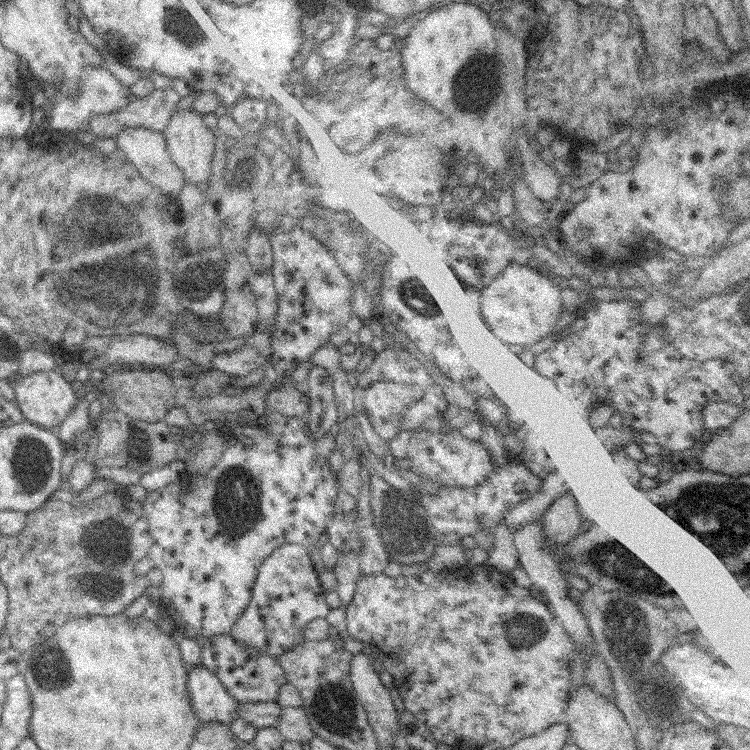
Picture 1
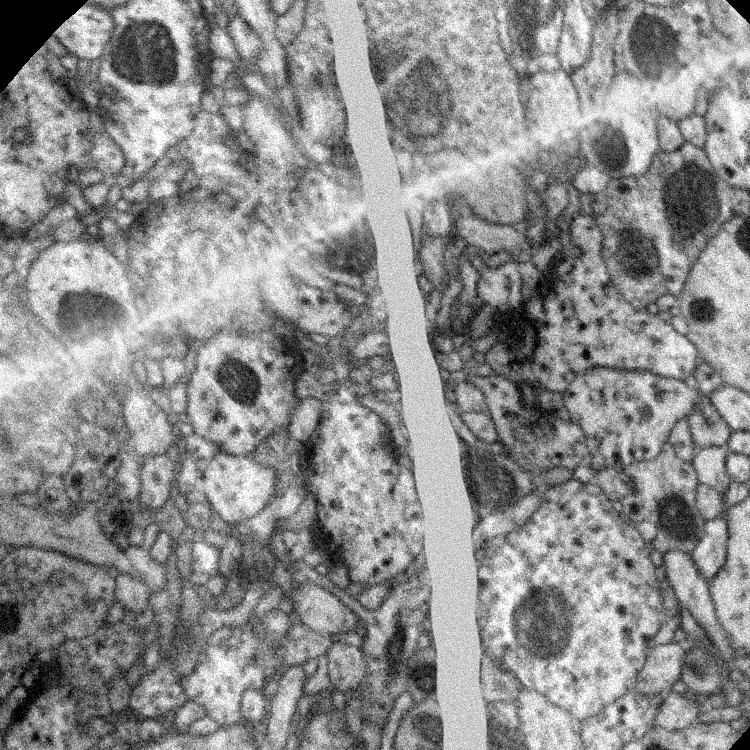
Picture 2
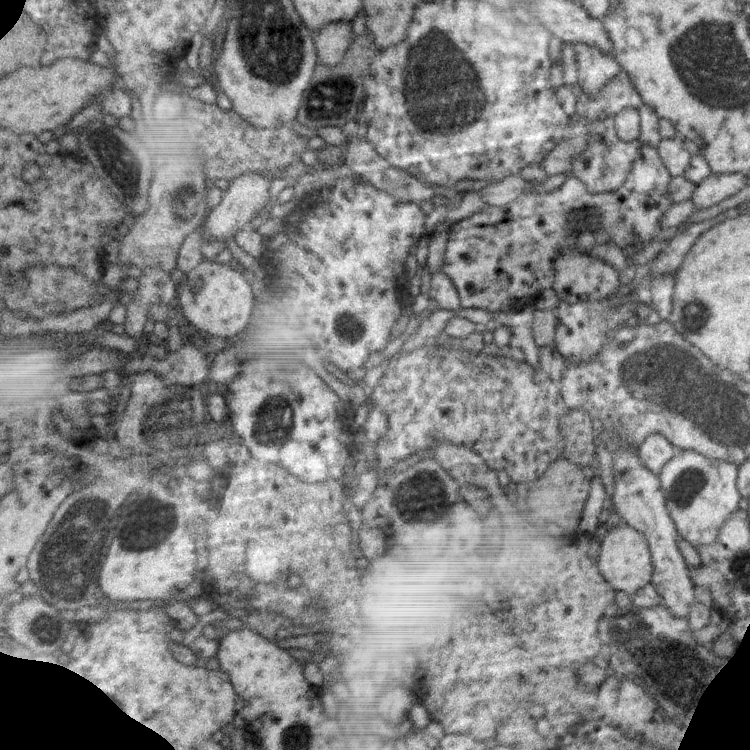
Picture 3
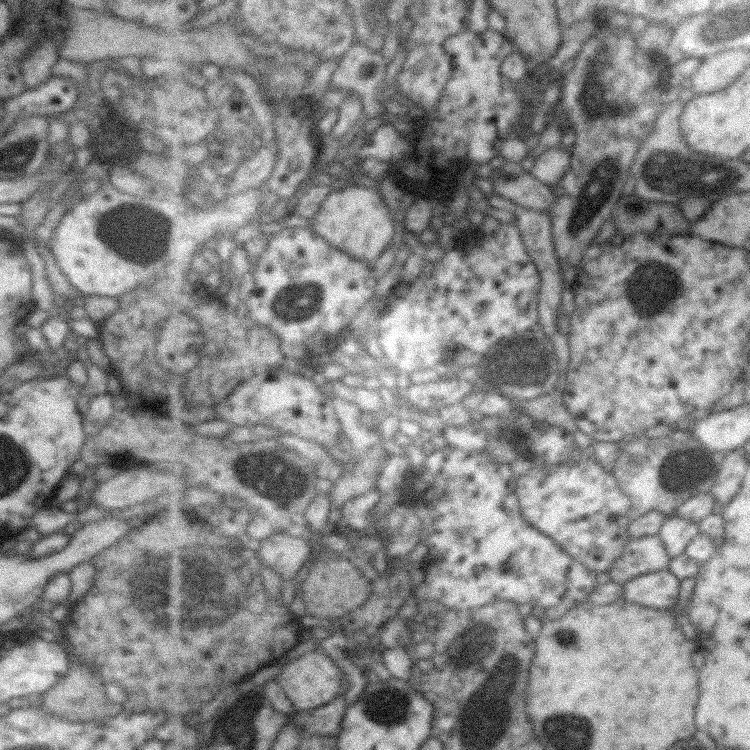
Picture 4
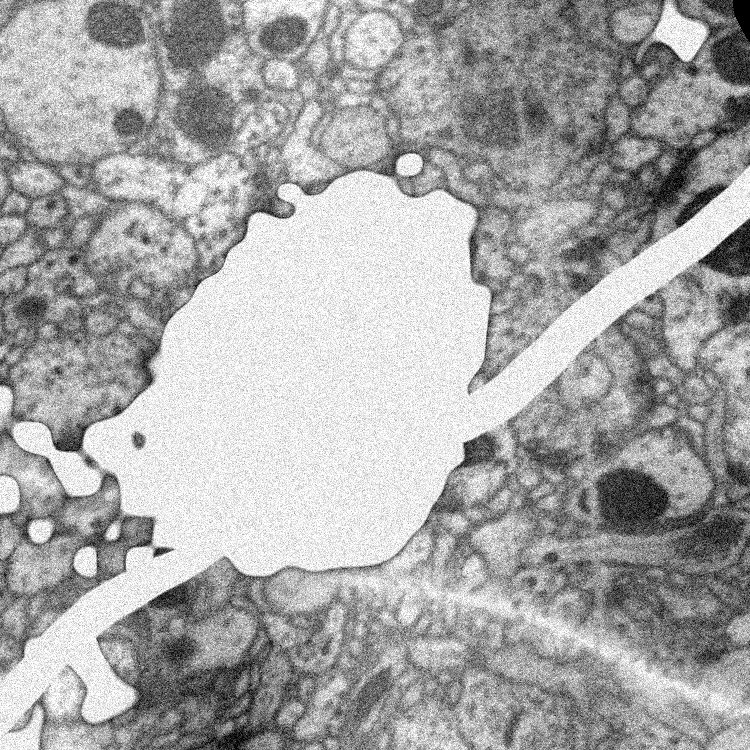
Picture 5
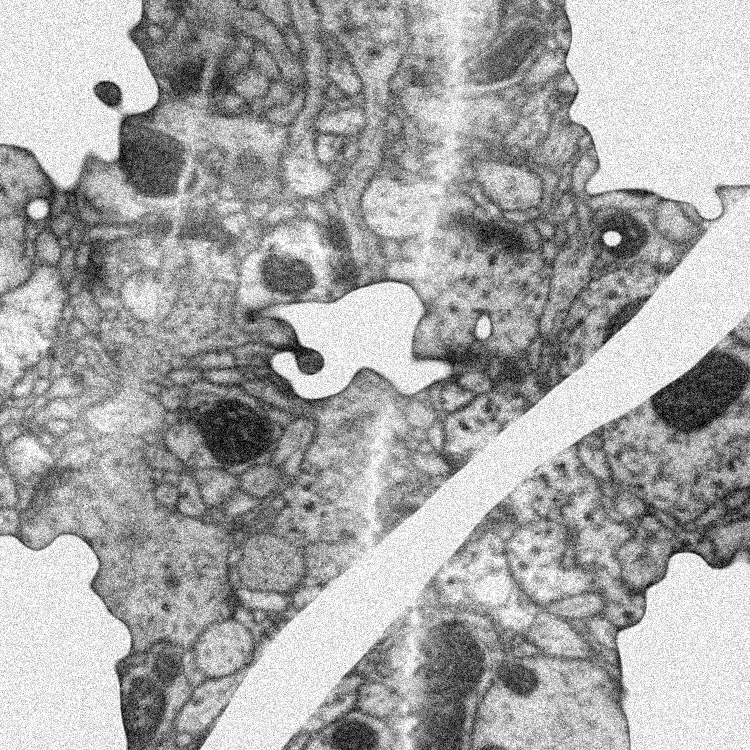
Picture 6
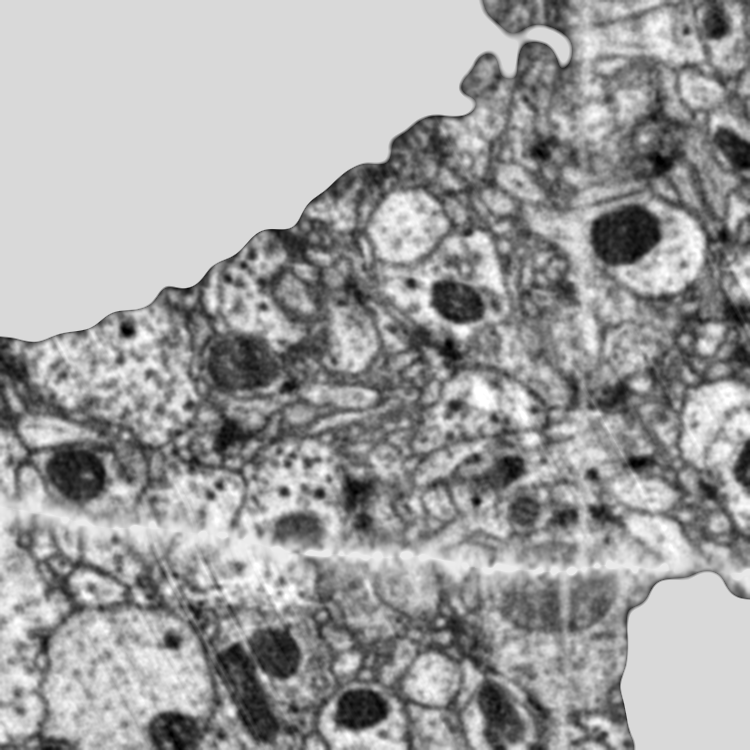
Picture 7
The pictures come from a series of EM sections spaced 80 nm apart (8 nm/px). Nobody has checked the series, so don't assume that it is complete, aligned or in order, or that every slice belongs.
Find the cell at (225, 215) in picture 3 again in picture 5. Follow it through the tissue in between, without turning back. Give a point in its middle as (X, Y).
(312, 587)

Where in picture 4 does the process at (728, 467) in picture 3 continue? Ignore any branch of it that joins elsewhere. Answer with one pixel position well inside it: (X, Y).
(383, 732)

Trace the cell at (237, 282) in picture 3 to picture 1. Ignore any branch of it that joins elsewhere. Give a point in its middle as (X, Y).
(522, 307)

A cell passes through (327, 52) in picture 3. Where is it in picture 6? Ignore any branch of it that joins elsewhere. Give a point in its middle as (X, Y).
(670, 218)

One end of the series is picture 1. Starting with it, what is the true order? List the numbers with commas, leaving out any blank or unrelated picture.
1, 7, 4, 2, 5, 6, 3

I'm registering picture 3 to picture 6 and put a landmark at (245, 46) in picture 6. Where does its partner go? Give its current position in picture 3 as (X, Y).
(49, 405)

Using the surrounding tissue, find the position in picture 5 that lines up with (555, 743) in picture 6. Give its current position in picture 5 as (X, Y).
(73, 74)

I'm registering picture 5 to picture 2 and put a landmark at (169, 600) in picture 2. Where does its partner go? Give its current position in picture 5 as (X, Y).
(413, 665)

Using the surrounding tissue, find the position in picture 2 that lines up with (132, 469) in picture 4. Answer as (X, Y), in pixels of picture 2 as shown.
(248, 141)

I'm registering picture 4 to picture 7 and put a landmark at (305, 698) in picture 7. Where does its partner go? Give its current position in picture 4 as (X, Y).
(435, 699)

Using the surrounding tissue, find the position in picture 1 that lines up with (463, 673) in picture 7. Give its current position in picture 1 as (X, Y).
(40, 371)

